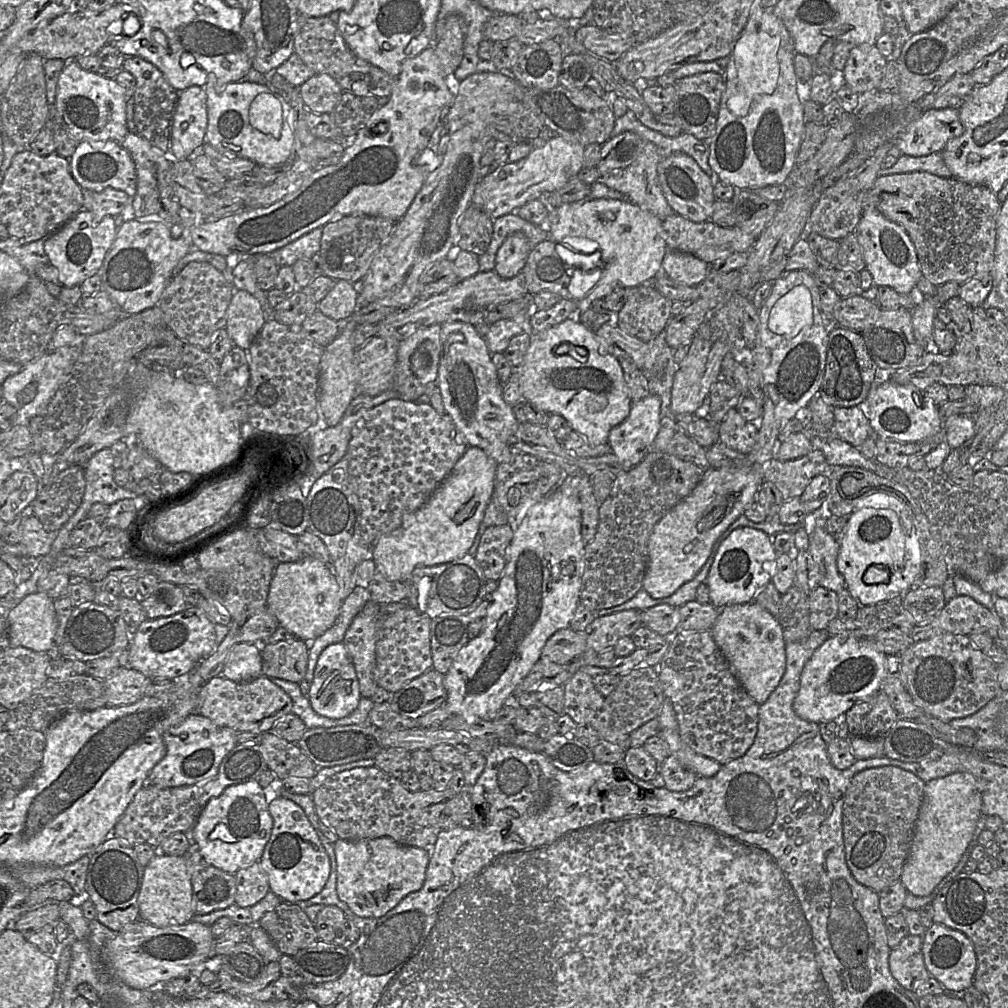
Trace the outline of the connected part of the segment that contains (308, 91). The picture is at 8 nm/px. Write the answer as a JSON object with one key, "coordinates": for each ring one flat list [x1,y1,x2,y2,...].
{"coordinates":[[326,73,314,74,298,90,305,107,317,114,330,114,343,93,337,81]]}

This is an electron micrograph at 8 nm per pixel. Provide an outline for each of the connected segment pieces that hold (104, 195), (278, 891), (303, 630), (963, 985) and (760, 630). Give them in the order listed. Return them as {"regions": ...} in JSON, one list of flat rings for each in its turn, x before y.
{"regions":[[[113,188,101,192,83,190,83,209,93,213,93,225,98,225,106,216,122,214,130,199,124,191]],[[278,797,268,805,268,811,273,819,273,828,259,863,268,877,269,888,282,902,308,900,320,893,328,880,331,869,329,855,304,810,298,804,290,799]],[[304,556,295,562,279,563,274,571,267,598,268,610,277,618,279,625,293,633,297,639,311,643,330,629,337,620,343,601,340,586,333,569,312,556]],[[933,923,922,936,922,953,930,977,938,980,950,994,963,994,973,985,977,957,972,941,962,932]],[[754,601,729,604,720,610,710,632,746,692,757,704,763,704,779,684,786,668,786,642,779,621]]]}

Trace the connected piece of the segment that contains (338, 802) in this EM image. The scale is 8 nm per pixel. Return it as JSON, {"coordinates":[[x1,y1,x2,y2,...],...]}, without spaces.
{"coordinates":[[359,767,328,777,312,793,315,811,321,822,330,826,339,839,359,840,390,837,396,842,429,851,429,860,440,828,440,815,457,795,452,789,412,792,380,768]]}

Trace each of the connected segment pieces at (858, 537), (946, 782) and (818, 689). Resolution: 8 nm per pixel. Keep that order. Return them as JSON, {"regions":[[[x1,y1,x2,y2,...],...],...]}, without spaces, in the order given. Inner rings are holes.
{"regions":[[[864,507,853,511,839,543,837,568,843,576,846,588,860,606,876,605,891,596,902,596,913,588,916,567,906,559,905,536,897,513,887,507],[869,566,886,566,890,570,887,583,866,584,864,573]],[[956,772,925,783,910,852,900,882,914,896,928,896,950,873,970,843,982,806,980,783,970,773]],[[830,636,806,662,800,679,800,688,793,702,795,713,810,722,822,723,843,718,856,703,872,697,878,691,889,672,889,657,882,652,872,638]]]}

